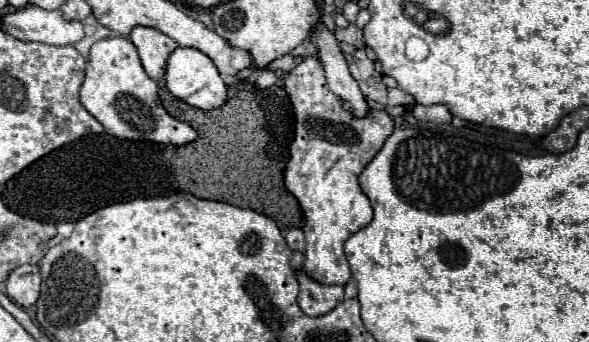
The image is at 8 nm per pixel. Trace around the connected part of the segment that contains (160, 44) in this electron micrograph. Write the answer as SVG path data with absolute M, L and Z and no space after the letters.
M136 27L130 33L130 41L136 45L140 53L140 61L144 71L156 79L162 81L166 73L166 61L170 53L178 47L176 41L172 41L168 35L164 35L158 29L152 27Z

